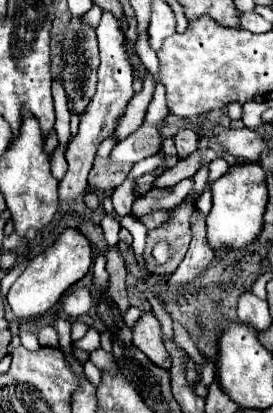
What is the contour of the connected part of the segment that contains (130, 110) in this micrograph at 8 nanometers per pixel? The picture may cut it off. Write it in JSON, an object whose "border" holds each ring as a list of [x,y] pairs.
{"border":[[[146,71],[142,90],[138,92],[139,94],[134,94],[123,118],[118,123],[117,131],[115,132],[118,142],[126,139],[141,126],[154,90],[155,82],[149,72]]]}

